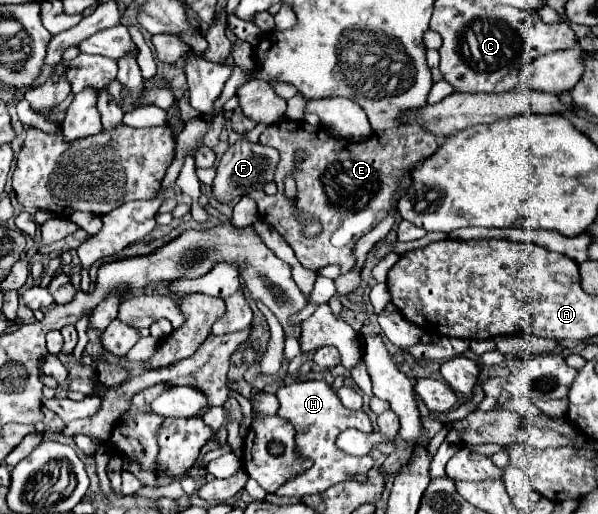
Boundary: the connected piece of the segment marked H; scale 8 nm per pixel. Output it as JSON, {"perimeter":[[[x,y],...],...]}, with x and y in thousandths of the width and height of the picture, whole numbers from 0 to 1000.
{"perimeter":[[[515,739],[515,743],[492,743],[485,751],[472,751],[462,763],[465,778],[468,778],[468,798],[465,809],[478,813],[482,821],[492,825],[492,833],[498,837],[498,875],[505,875],[505,883],[512,883],[512,891],[518,891],[525,899],[525,907],[505,926],[495,930],[492,938],[478,938],[478,946],[472,946],[468,953],[462,953],[462,965],[518,965],[518,961],[535,961],[542,953],[548,953],[552,946],[582,934],[582,926],[592,918],[605,918],[612,922],[622,907],[625,895],[619,887],[602,891],[602,887],[585,887],[579,879],[572,879],[562,868],[562,852],[569,840],[575,840],[579,833],[595,833],[605,840],[622,840],[622,825],[619,813],[609,798],[582,798],[562,759],[545,747],[542,739]]]}

